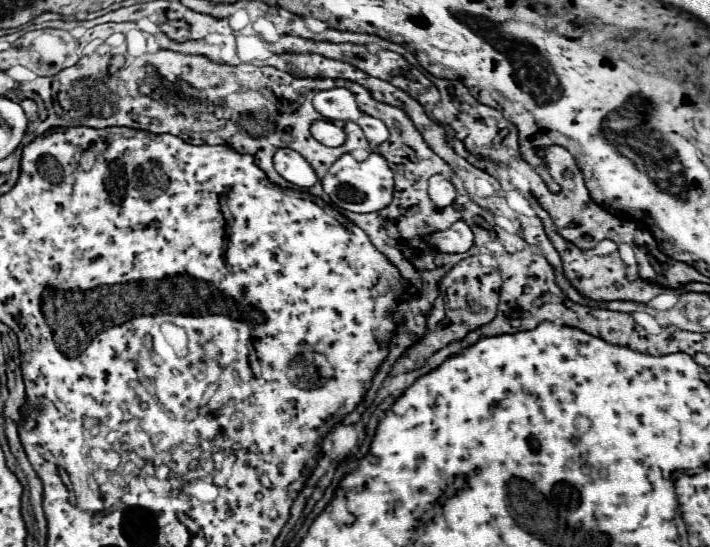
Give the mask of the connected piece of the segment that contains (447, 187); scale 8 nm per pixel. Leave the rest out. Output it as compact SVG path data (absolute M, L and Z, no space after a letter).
M432 176L432 178L430 178L430 194L432 194L432 196L444 194L444 206L452 204L454 198L456 198L454 186L452 186L446 178L442 178L442 176Z

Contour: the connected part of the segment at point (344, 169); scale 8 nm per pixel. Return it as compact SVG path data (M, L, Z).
M344 154L326 172L326 176L322 178L322 186L338 208L364 214L364 212L382 210L390 204L394 192L394 178L392 178L392 170L388 168L386 160L380 154L370 154L368 160L364 162L358 162L350 154Z

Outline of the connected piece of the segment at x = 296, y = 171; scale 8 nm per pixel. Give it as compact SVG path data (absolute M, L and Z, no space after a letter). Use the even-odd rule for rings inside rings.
M280 148L274 154L274 168L282 178L300 188L310 188L318 180L312 166L298 152L290 148Z

